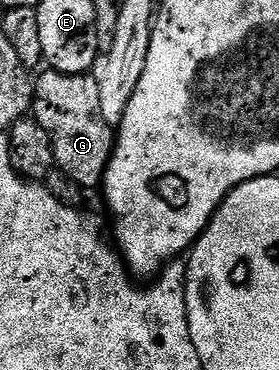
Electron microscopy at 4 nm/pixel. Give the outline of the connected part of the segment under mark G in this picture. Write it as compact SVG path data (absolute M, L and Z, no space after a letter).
M52 69L42 70L41 73L35 79L31 115L51 137L56 170L67 173L67 177L79 181L83 188L100 188L109 159L113 156L115 131L107 125L107 121L103 121L99 85L89 73L68 75Z

